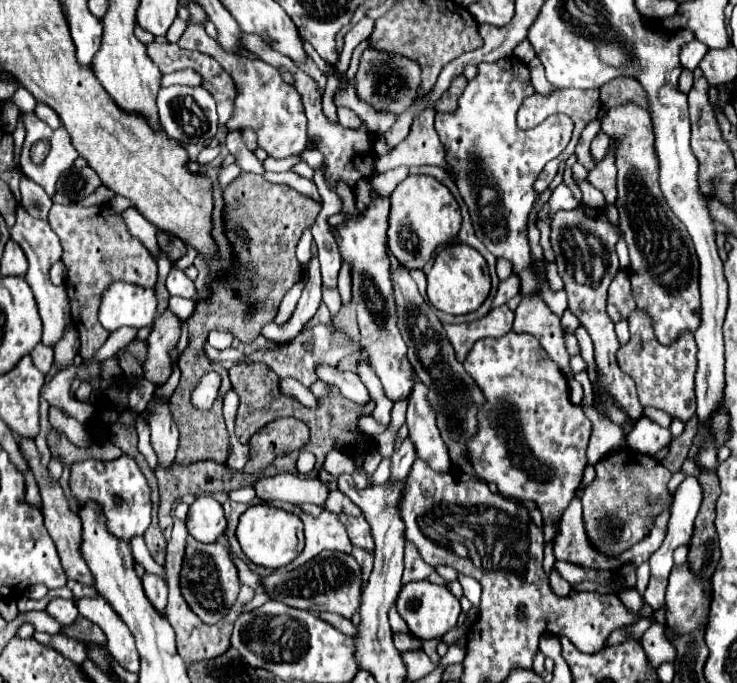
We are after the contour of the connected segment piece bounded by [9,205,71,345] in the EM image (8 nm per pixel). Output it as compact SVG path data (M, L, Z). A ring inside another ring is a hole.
M17 205L17 209L15 209L15 225L9 229L9 235L11 235L11 239L15 243L21 245L21 249L23 249L27 261L29 261L29 269L25 273L25 281L29 283L29 287L31 287L31 291L35 295L37 307L39 307L39 315L41 315L41 321L43 321L43 343L55 345L61 339L67 323L71 323L71 307L69 307L69 299L67 299L65 287L55 287L49 281L51 265L61 259L59 237L51 231L47 221L33 219L31 215L27 215L27 211L21 205Z

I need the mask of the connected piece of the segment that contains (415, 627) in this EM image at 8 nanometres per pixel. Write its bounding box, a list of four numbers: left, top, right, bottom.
[397,581,461,639]

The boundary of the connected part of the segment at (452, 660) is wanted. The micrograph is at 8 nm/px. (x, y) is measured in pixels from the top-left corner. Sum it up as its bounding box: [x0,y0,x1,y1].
[439,645,466,665]

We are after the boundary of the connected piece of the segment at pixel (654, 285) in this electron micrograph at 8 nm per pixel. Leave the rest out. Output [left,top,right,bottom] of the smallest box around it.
[601,105,701,345]

